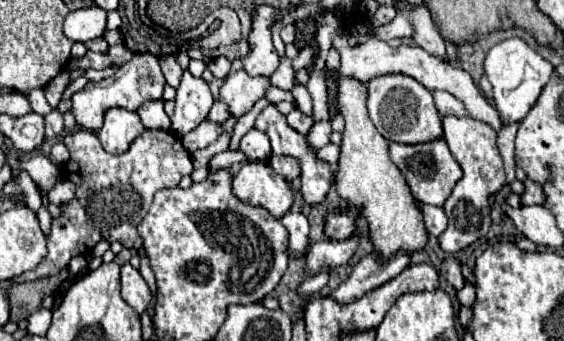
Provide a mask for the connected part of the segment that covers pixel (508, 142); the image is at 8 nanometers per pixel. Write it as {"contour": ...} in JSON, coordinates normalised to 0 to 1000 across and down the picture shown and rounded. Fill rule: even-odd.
{"contour":[[[908,361],[908,367],[894,367],[887,384],[883,384],[883,437],[887,437],[887,455],[890,455],[890,472],[894,472],[894,501],[897,501],[897,537],[908,537],[915,519],[911,519],[911,496],[915,496],[915,478],[911,478],[911,402],[915,402],[915,378],[918,378],[918,361]]]}

